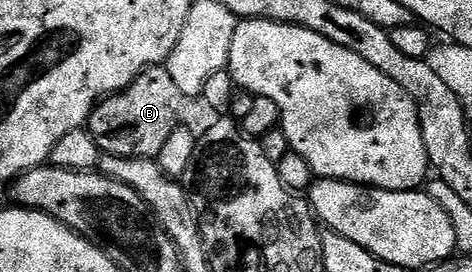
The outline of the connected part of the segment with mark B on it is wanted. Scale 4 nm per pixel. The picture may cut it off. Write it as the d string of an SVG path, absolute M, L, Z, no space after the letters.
M166 66L148 67L125 90L98 103L85 127L99 140L103 155L158 160L165 141L169 141L175 128L180 126L183 103L185 97L181 89L177 89L173 77L169 77Z

